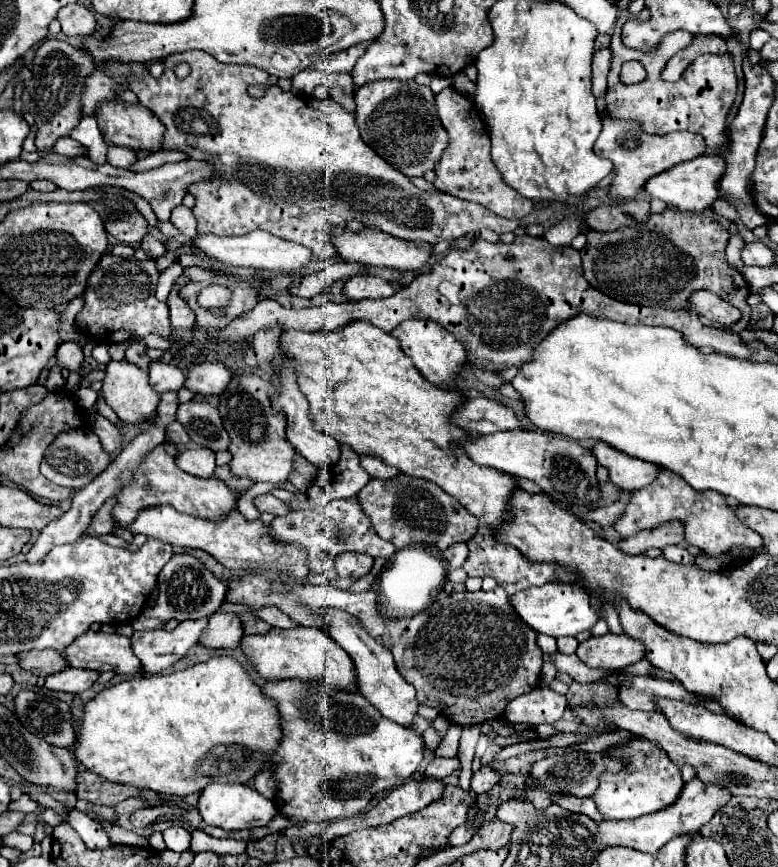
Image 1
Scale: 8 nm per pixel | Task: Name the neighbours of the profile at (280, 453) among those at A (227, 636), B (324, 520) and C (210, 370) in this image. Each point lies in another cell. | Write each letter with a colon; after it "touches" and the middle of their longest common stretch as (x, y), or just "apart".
A: apart
B: apart
C: touches (227, 385)

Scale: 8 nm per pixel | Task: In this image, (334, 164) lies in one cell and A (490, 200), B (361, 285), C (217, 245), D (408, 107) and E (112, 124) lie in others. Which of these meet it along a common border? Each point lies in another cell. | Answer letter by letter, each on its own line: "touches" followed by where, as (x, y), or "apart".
A: touches (476, 202)
B: apart
C: touches (262, 230)
D: touches (376, 152)
E: touches (158, 118)

